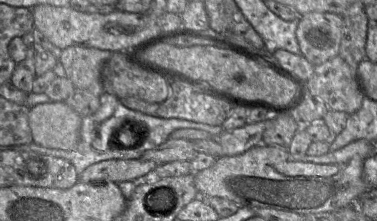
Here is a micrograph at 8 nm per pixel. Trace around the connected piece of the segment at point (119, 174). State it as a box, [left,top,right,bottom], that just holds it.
[80,159,159,182]

